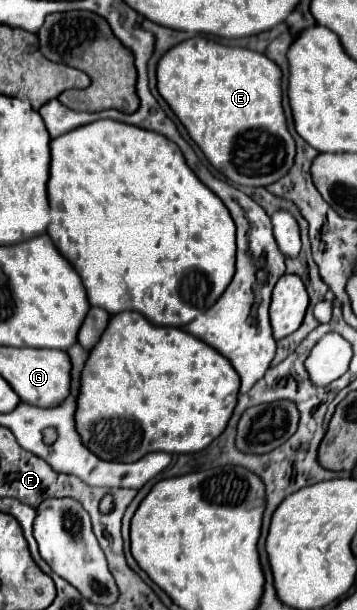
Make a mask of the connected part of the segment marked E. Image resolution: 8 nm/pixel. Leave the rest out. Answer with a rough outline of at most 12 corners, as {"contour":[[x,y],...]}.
{"contour":[[204,37],[158,93],[214,169],[266,187],[294,163],[282,71]]}

